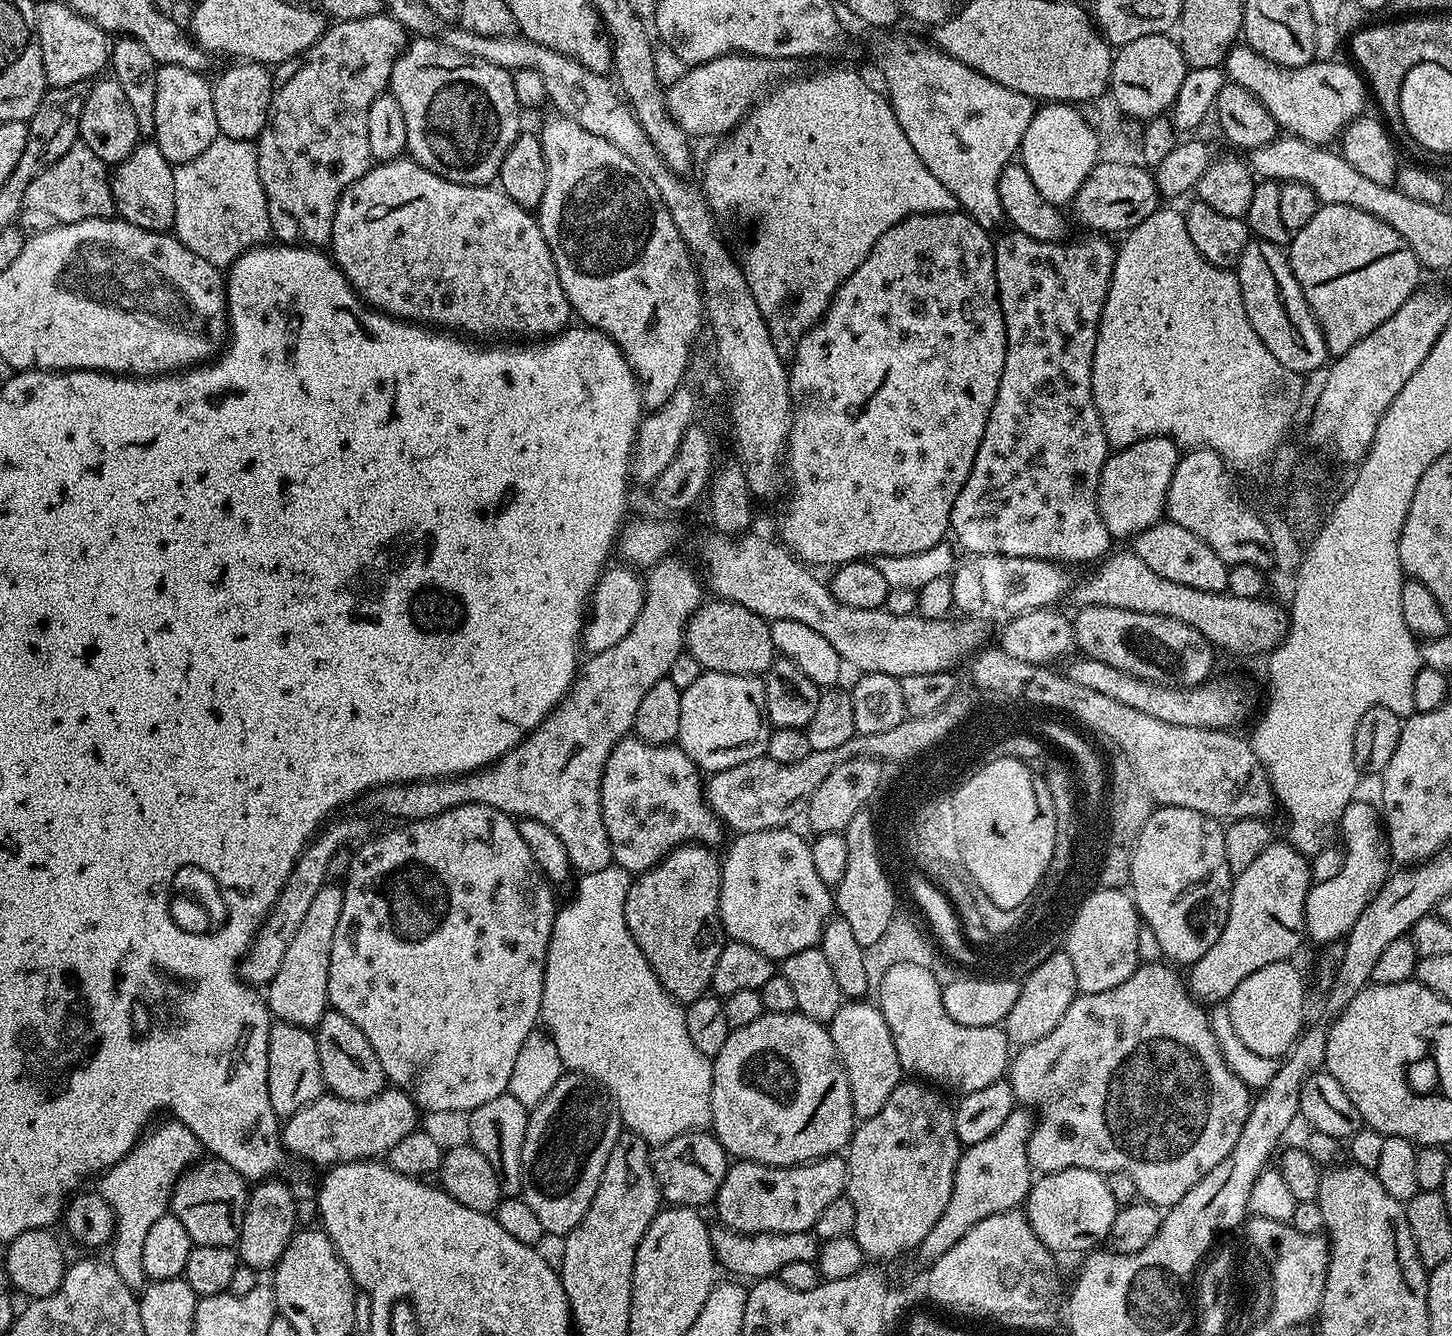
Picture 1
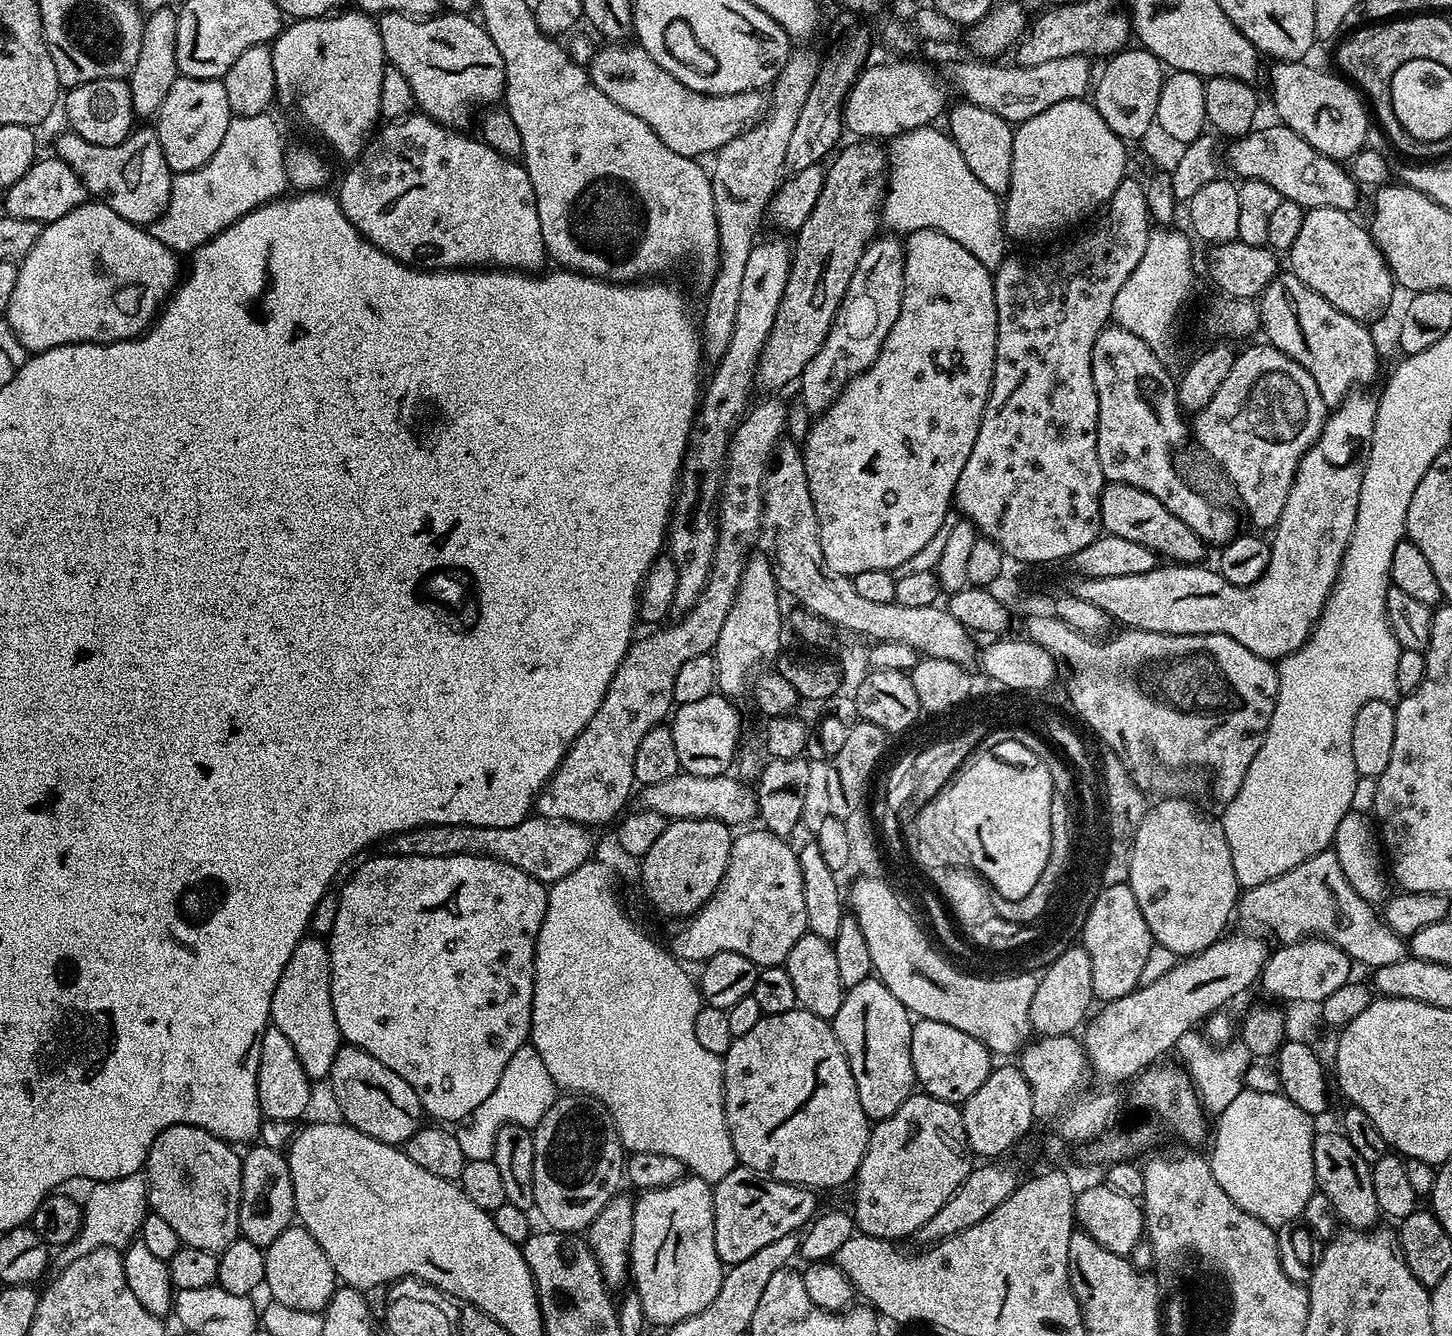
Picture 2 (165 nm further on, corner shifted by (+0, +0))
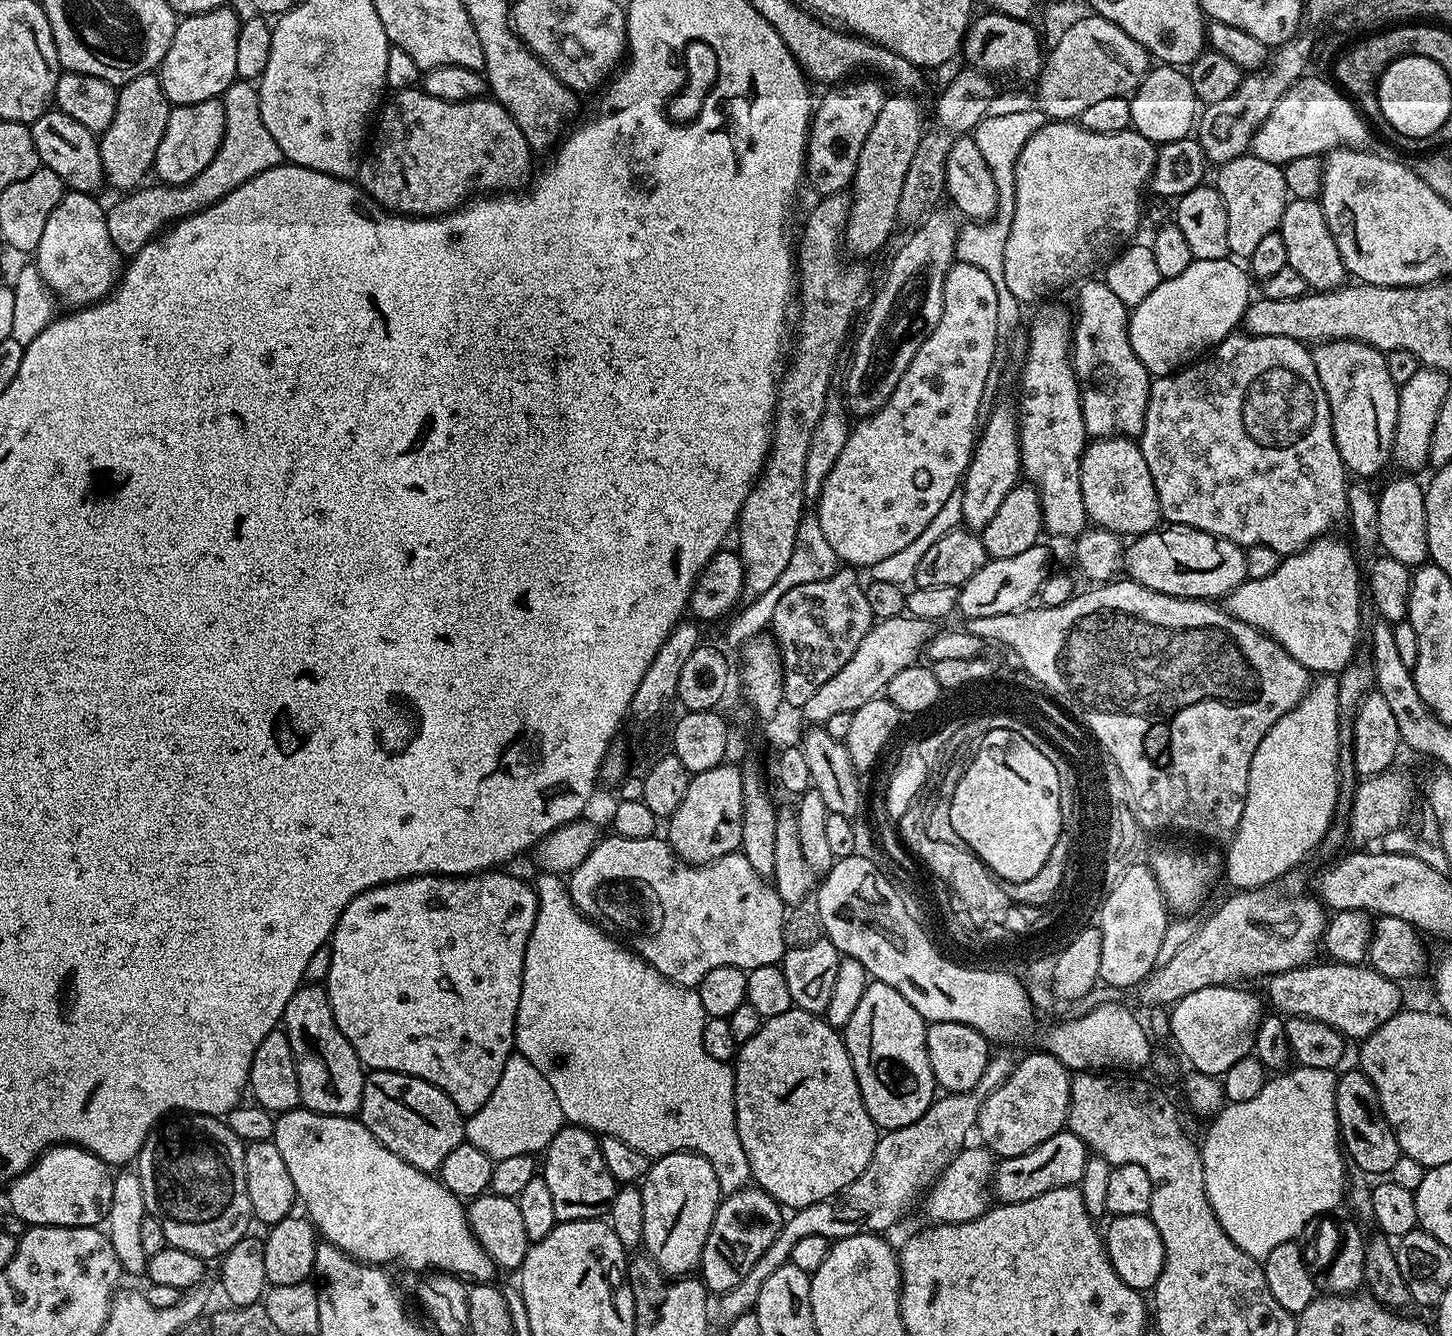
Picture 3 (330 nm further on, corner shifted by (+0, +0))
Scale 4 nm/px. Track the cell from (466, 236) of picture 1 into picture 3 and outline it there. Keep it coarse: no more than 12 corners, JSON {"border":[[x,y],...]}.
{"border":[[401,88],[359,187],[402,216],[507,189],[534,156],[494,98]]}

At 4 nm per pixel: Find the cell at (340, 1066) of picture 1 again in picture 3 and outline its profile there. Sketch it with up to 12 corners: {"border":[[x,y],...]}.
{"border":[[365,1075],[358,1119],[429,1174],[466,1140],[438,1086]]}

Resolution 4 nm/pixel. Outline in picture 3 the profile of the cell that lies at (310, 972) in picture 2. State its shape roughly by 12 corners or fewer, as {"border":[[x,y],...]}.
{"border":[[327,987],[286,1002],[301,1105],[355,1117],[366,1069]]}

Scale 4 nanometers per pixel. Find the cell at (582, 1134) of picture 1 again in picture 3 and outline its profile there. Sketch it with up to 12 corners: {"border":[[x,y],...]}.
{"border":[[563,1126],[542,1156],[560,1222],[603,1217],[618,1187],[597,1133]]}

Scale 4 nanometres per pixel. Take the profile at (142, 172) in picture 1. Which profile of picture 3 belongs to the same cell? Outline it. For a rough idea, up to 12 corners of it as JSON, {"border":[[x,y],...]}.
{"border":[[59,110],[30,127],[43,167],[71,191],[105,183],[93,132]]}

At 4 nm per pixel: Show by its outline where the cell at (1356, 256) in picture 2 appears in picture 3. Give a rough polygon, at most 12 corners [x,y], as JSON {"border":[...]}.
{"border":[[1289,199],[1278,231],[1309,289],[1345,283],[1316,200]]}

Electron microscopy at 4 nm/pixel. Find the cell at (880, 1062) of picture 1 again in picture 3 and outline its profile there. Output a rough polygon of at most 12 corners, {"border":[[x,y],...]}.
{"border":[[869,983],[843,1028],[877,1129],[937,1099],[928,1024]]}

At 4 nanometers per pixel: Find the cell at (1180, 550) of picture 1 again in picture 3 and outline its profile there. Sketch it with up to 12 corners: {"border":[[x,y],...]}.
{"border":[[1127,436],[1080,459],[1082,506],[1124,538],[1161,523],[1146,458]]}

